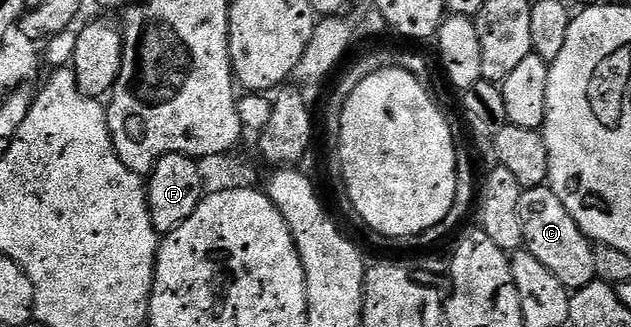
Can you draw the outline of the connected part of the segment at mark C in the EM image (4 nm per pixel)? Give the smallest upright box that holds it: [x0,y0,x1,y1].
[519,185,597,292]

